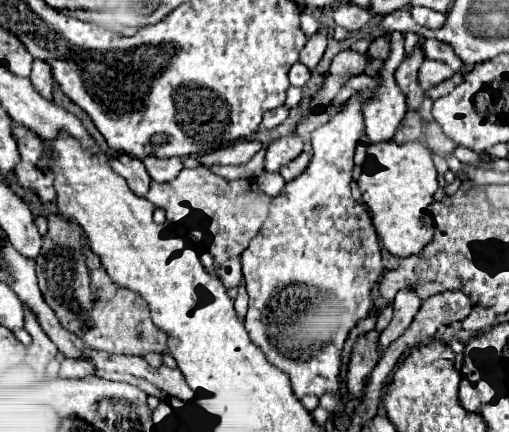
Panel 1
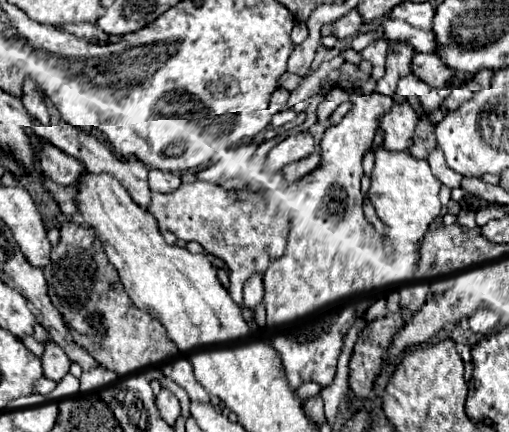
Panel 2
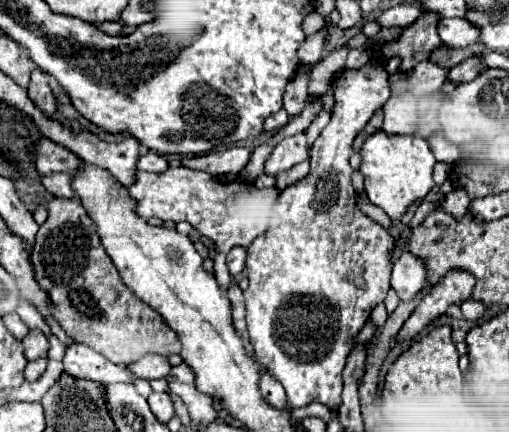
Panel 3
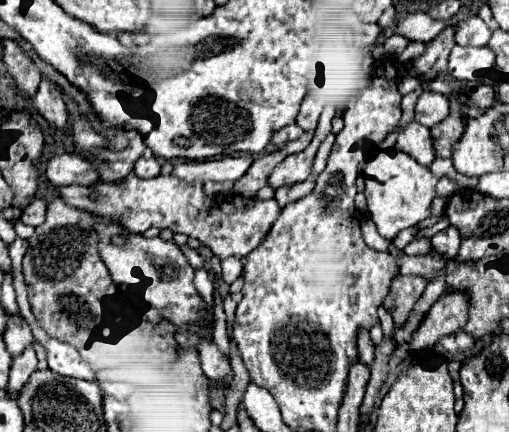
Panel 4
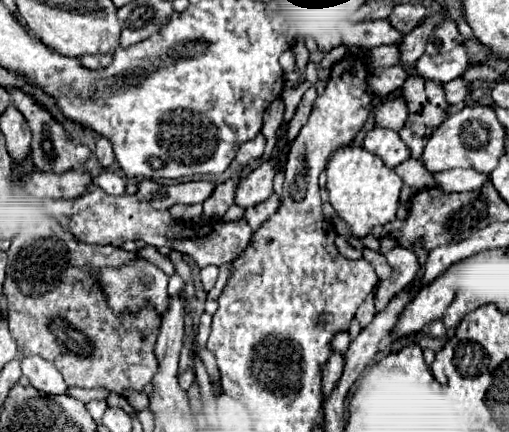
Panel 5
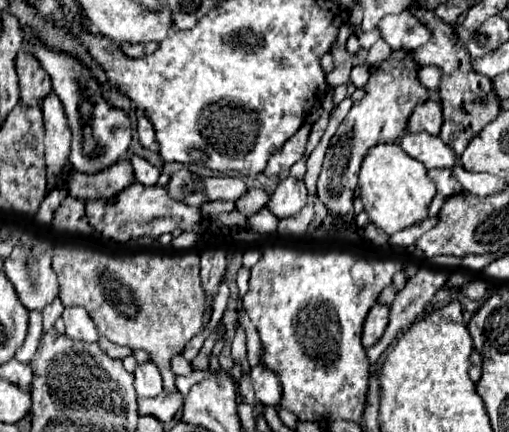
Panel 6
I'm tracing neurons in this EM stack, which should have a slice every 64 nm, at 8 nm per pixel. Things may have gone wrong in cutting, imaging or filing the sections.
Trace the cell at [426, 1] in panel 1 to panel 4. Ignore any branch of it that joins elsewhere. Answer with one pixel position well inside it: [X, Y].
[473, 31]

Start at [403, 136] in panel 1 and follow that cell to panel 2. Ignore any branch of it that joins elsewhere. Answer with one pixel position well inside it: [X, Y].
[426, 141]

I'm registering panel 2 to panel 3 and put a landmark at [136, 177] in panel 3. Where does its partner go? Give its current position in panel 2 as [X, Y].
[143, 192]

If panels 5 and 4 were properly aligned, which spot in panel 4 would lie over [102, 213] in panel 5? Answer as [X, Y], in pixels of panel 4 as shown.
[130, 196]

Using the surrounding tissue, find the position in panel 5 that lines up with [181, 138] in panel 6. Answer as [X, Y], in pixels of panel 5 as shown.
[142, 149]

